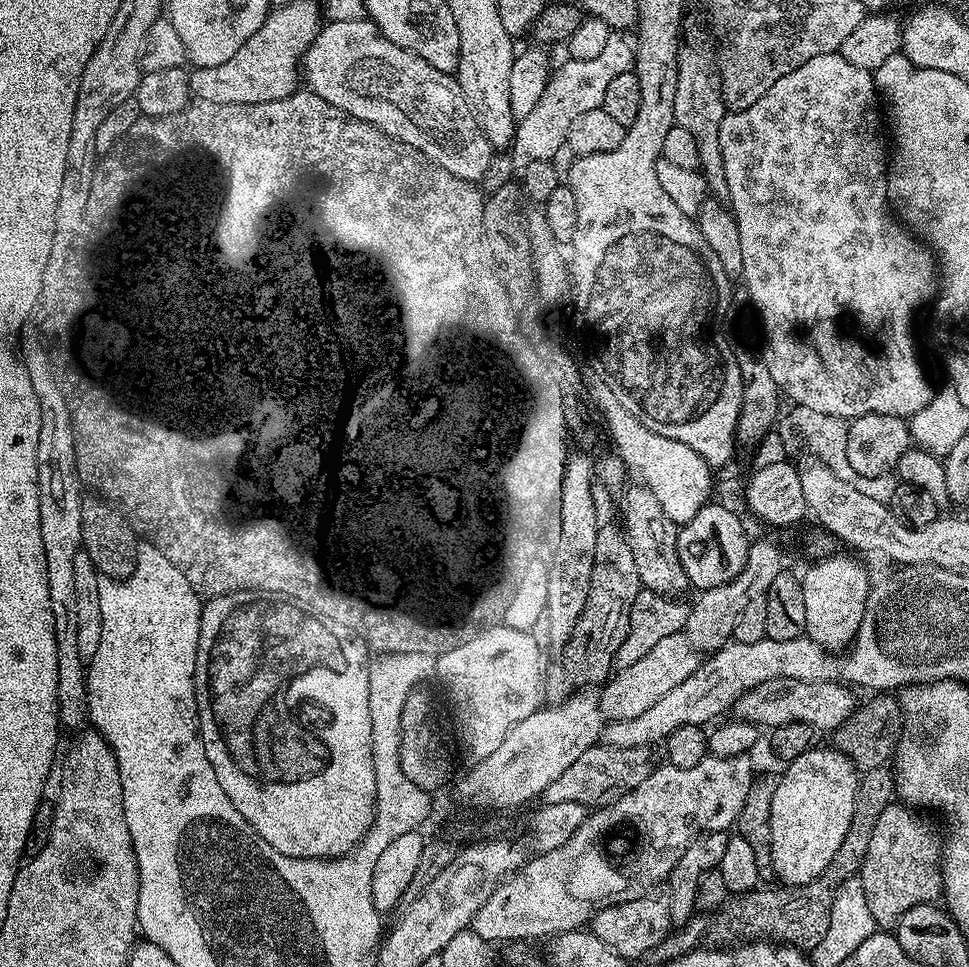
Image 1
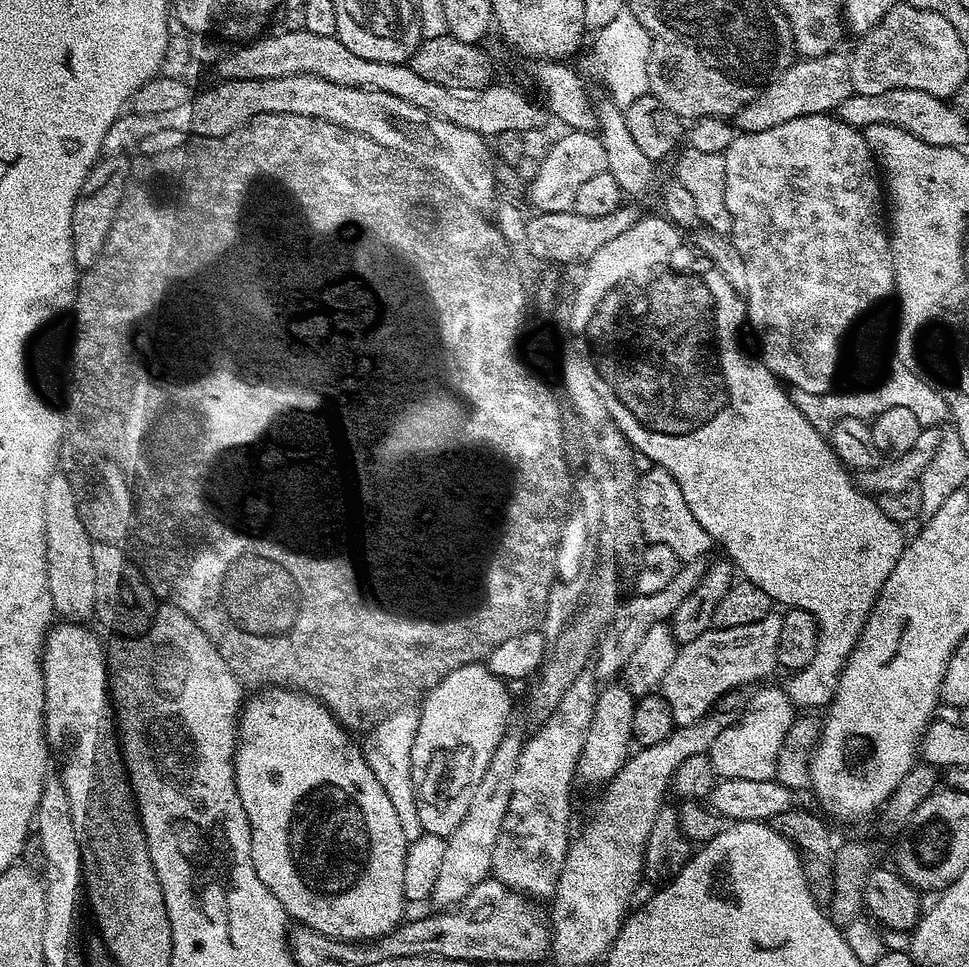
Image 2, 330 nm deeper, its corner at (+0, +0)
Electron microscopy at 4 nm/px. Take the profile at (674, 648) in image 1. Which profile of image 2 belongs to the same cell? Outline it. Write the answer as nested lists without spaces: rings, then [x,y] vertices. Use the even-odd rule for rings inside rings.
[[[773,610],[766,618],[762,618],[762,622],[750,622],[750,626],[709,630],[702,633],[698,638],[694,638],[694,642],[679,645],[677,657],[674,658],[670,670],[662,678],[658,687],[660,695],[666,698],[666,702],[670,702],[670,710],[674,714],[676,725],[698,722],[717,707],[715,704],[727,692],[732,692],[735,688],[744,688],[747,684],[753,683],[752,685],[755,685],[760,682],[755,682],[755,680],[770,675],[774,670],[777,671],[776,655],[778,654],[778,637],[781,630],[782,615],[779,611]]]

